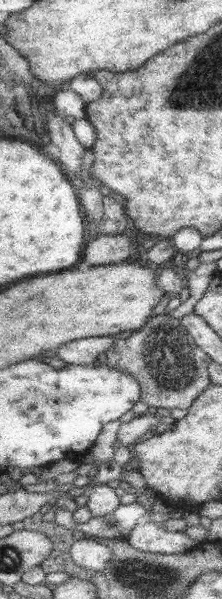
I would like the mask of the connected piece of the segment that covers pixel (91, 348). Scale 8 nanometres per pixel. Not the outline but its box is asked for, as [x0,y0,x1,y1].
[59,337,115,366]

